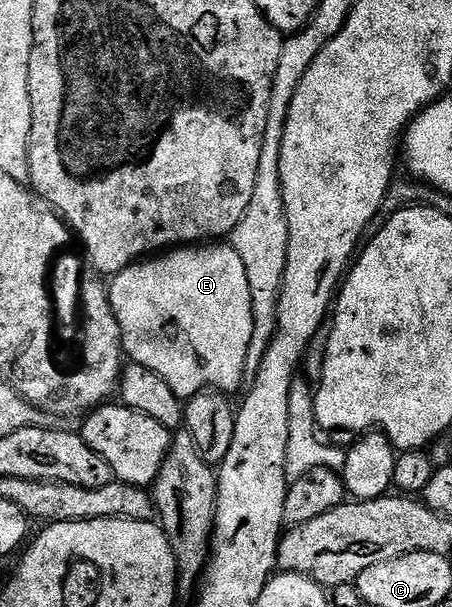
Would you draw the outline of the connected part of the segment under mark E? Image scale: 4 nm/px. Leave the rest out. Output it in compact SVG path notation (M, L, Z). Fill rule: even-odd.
M197 243L191 247L173 248L163 255L153 256L151 259L141 259L111 278L108 285L108 298L112 304L114 315L118 319L120 338L124 344L127 360L133 365L150 367L150 371L154 371L159 377L166 379L170 391L174 391L176 397L187 399L205 391L232 395L232 392L243 383L248 367L248 344L254 335L254 315L250 299L250 279L246 279L246 266L242 264L242 258L238 256L238 251L234 251L231 243Z

